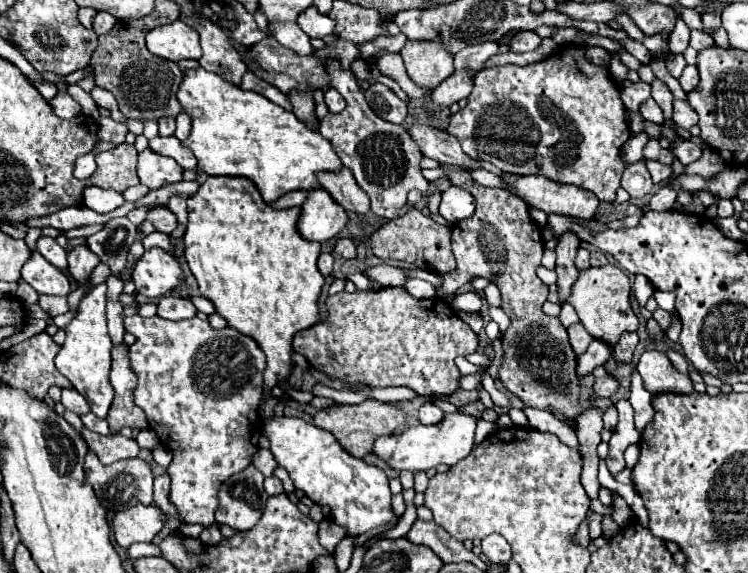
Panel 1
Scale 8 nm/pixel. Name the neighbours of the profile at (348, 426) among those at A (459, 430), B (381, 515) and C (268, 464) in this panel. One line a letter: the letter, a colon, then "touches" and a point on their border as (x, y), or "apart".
A: touches (386, 434)
B: touches (337, 442)
C: apart

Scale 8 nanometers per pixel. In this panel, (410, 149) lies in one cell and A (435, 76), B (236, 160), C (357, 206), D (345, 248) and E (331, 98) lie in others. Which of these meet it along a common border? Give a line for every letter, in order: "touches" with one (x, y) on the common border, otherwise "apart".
A: apart
B: touches (332, 145)
C: touches (359, 185)
D: apart
E: touches (343, 98)

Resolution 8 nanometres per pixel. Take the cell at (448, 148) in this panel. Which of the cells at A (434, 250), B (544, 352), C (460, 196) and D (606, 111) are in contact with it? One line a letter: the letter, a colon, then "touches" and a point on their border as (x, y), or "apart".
A: apart
B: touches (449, 164)
C: apart
D: touches (461, 147)

